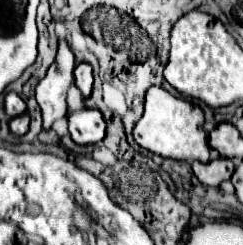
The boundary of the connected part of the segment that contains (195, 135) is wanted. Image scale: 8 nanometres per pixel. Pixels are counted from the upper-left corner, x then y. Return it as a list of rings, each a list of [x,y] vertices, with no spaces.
[[[151,86],[145,96],[145,112],[133,130],[135,142],[163,158],[173,160],[199,160],[207,162],[211,154],[209,134],[203,128],[203,110],[183,98],[175,98],[161,86]]]

